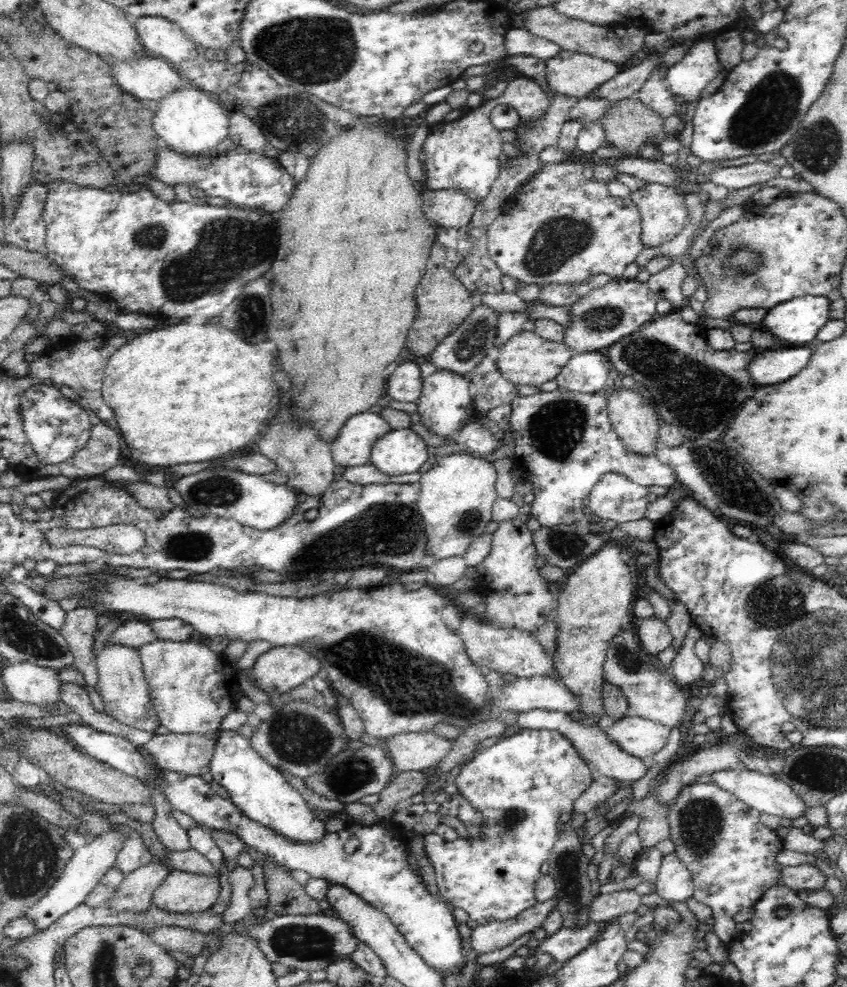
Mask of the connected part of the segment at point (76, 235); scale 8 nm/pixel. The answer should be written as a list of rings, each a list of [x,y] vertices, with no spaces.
[[[51,179],[44,184],[46,195],[42,207],[42,218],[47,233],[45,236],[45,252],[63,275],[72,279],[79,288],[90,290],[100,296],[102,300],[112,300],[127,312],[138,312],[149,317],[162,318],[167,322],[192,321],[192,316],[204,318],[203,321],[217,321],[222,310],[226,308],[237,296],[242,294],[244,285],[249,280],[262,276],[270,270],[280,238],[279,225],[276,216],[261,212],[258,209],[241,209],[232,204],[213,206],[209,204],[192,204],[189,202],[166,202],[156,197],[150,189],[141,188],[134,194],[122,194],[120,191],[107,192],[104,189],[88,186],[87,184],[73,183],[68,179]]]

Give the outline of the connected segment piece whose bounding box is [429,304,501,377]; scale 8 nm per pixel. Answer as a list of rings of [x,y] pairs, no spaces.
[[[478,304],[475,309],[464,319],[460,326],[456,327],[440,344],[429,354],[429,361],[436,367],[436,370],[451,370],[454,373],[468,376],[475,369],[475,366],[483,361],[489,352],[495,352],[496,328],[501,311],[492,307]]]

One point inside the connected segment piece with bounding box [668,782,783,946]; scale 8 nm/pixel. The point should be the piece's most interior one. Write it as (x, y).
(732, 857)

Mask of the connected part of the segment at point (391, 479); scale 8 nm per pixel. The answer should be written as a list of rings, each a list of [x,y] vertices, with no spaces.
[[[371,463],[365,466],[348,466],[343,474],[344,480],[351,484],[358,484],[361,486],[382,485],[382,484],[397,484],[399,483],[416,483],[421,479],[420,472],[416,474],[408,474],[405,476],[389,476],[380,472]]]

